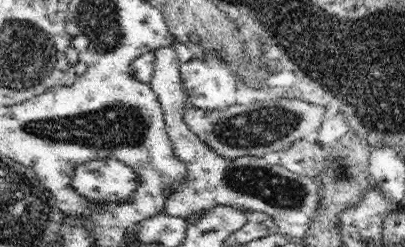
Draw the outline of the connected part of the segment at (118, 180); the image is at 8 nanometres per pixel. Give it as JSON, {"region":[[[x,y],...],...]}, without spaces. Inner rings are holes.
{"region":[[[114,158],[93,159],[76,167],[72,185],[92,203],[125,201],[140,184],[136,171]]]}

